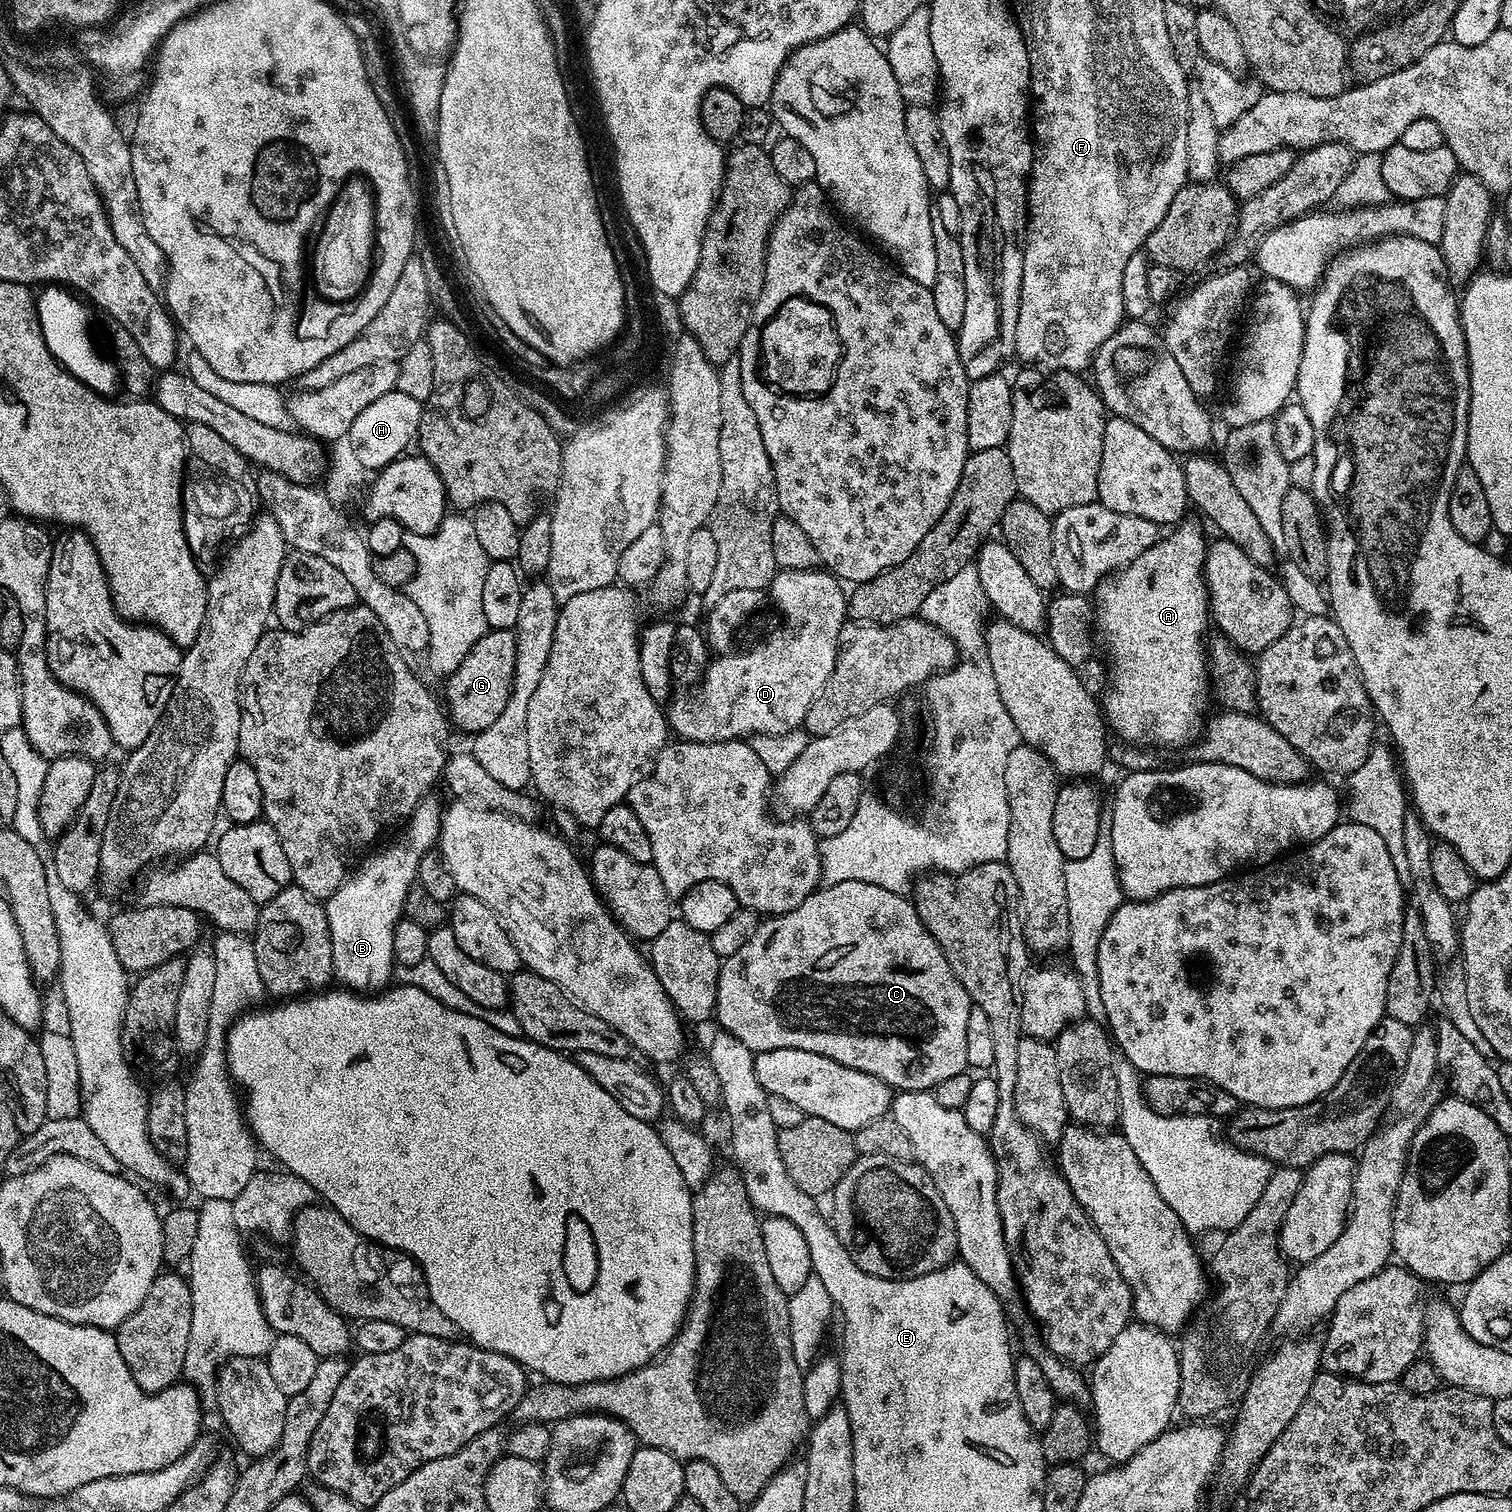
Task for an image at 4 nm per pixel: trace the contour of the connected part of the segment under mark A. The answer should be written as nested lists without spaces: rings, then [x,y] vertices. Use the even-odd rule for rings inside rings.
[[[1184,522],[1175,530],[1157,540],[1150,550],[1138,554],[1134,562],[1130,562],[1126,567],[1121,568],[1119,572],[1114,572],[1107,576],[1100,585],[1097,586],[1094,593],[1094,632],[1104,643],[1104,648],[1108,651],[1108,676],[1112,681],[1108,684],[1108,689],[1102,696],[1102,715],[1106,721],[1107,727],[1112,728],[1121,736],[1123,743],[1128,746],[1152,746],[1148,744],[1157,744],[1160,748],[1176,748],[1179,744],[1187,745],[1199,737],[1205,723],[1206,715],[1204,711],[1210,704],[1210,677],[1208,674],[1208,658],[1206,655],[1206,636],[1204,631],[1210,628],[1210,609],[1208,606],[1208,586],[1204,582],[1204,557],[1206,555],[1206,539],[1195,528],[1194,525]]]

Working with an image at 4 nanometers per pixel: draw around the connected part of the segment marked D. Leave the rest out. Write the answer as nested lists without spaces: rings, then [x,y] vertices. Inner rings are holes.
[[[780,570],[772,579],[771,592],[777,610],[784,615],[784,625],[769,640],[754,645],[749,652],[736,650],[731,654],[717,655],[704,671],[698,687],[692,690],[697,692],[689,696],[676,694],[671,697],[666,708],[666,719],[669,729],[675,735],[677,732],[680,740],[709,744],[723,740],[744,740],[756,735],[784,736],[803,725],[810,706],[814,706],[820,697],[820,691],[826,686],[836,665],[840,631],[849,619],[846,588],[827,570]]]

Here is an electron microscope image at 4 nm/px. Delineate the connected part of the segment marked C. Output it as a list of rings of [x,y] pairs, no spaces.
[[[838,882],[838,886],[817,888],[797,908],[784,913],[783,916],[761,919],[757,923],[754,934],[740,947],[738,954],[727,957],[721,963],[714,1020],[715,1023],[720,1023],[719,1027],[723,1031],[738,1038],[738,1042],[742,1042],[742,1046],[746,1046],[754,1054],[783,1048],[810,1050],[810,1054],[822,1054],[834,1062],[842,1062],[842,1066],[862,1070],[876,1080],[885,1080],[888,1087],[893,1090],[926,1092],[935,1090],[938,1082],[954,1074],[962,1074],[968,1068],[966,1022],[970,1022],[970,1010],[973,1006],[962,982],[958,982],[954,970],[950,970],[950,962],[946,962],[946,954],[942,954],[938,942],[934,942],[934,938],[918,918],[916,905],[907,895],[882,890],[882,886],[874,886],[866,882]]]

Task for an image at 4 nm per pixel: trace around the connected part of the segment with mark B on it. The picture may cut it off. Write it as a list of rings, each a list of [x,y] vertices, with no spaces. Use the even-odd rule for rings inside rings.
[[[432,794],[425,796],[424,801],[413,810],[412,815],[403,825],[404,833],[401,834],[397,844],[388,844],[381,852],[373,851],[365,855],[344,884],[338,886],[338,890],[334,890],[329,900],[323,901],[326,922],[330,926],[330,946],[334,950],[332,970],[335,979],[345,989],[357,994],[376,994],[387,989],[393,979],[394,926],[405,915],[404,899],[417,883],[416,875],[422,858],[437,847],[440,838],[442,804],[439,804],[434,797],[435,795]]]

